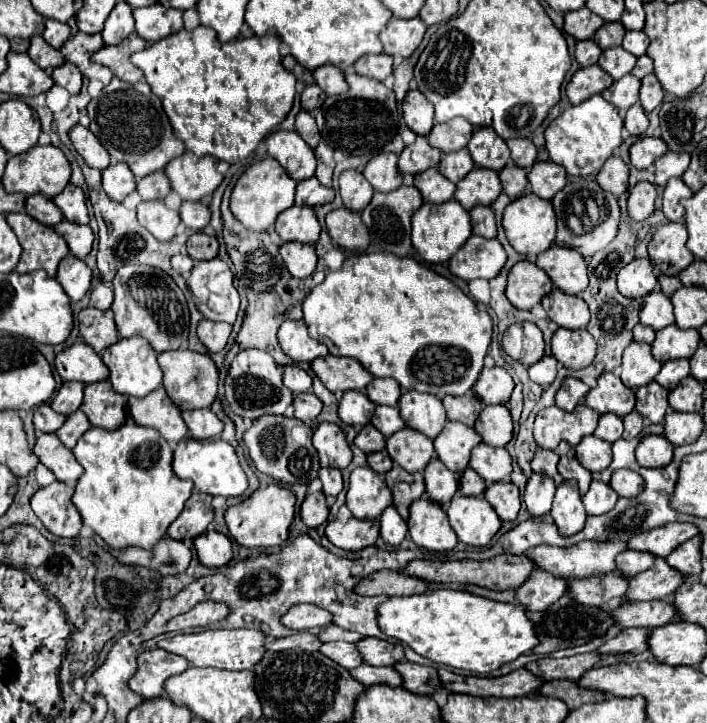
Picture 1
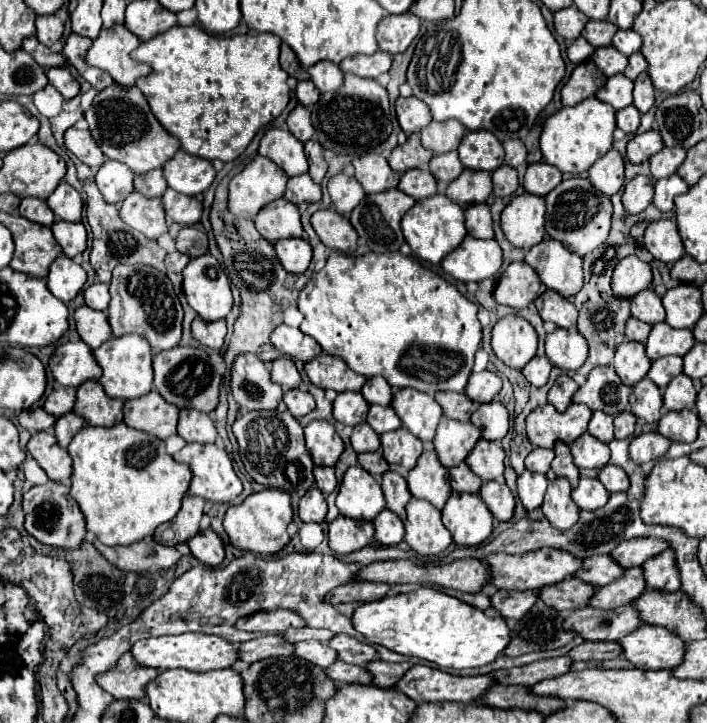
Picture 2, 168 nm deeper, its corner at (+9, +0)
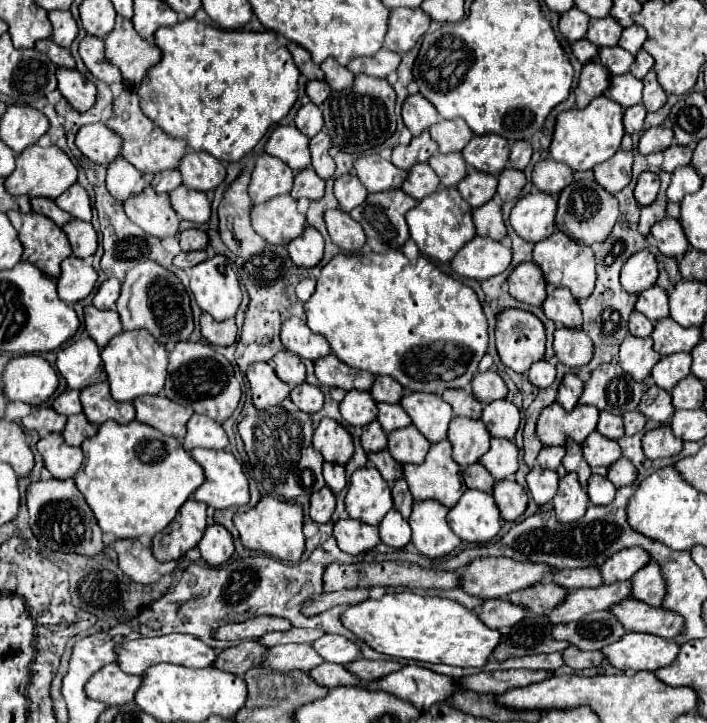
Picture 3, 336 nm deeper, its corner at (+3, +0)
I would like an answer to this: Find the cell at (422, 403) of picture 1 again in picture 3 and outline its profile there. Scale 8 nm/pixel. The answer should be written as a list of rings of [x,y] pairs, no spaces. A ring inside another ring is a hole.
[[[410,392],[400,400],[400,406],[412,418],[412,424],[424,434],[428,442],[440,442],[446,438],[448,422],[452,420],[452,408],[436,394]]]

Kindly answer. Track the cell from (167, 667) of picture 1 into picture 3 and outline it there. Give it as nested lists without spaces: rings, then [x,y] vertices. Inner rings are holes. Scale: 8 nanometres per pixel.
[[[110,662],[88,680],[86,690],[90,698],[96,698],[108,706],[118,706],[132,702],[140,686],[142,676],[130,676],[120,670],[118,662]]]

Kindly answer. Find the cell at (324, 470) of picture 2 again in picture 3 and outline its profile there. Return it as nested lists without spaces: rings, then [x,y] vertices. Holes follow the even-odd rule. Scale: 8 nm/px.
[[[324,462],[324,480],[334,494],[338,494],[346,486],[346,476],[344,476],[344,466],[342,464],[332,464]]]

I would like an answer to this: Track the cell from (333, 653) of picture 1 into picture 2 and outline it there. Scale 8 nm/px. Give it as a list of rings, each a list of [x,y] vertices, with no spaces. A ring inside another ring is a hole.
[[[316,640],[296,642],[294,644],[294,656],[302,658],[306,662],[314,662],[320,668],[328,668],[330,662],[336,662],[336,652],[330,650],[326,644],[316,642]]]

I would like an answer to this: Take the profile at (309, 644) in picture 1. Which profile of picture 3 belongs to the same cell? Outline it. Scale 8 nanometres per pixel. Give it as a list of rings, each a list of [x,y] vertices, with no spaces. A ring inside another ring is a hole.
[[[246,640],[222,650],[214,666],[224,672],[232,672],[236,676],[244,676],[250,668],[260,666],[266,654],[268,654],[268,648],[262,646],[258,640]]]

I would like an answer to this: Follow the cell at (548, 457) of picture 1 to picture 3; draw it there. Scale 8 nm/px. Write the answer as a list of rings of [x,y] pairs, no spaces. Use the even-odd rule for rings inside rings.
[[[544,446],[538,454],[538,464],[548,470],[556,470],[564,458],[564,448],[560,446]]]

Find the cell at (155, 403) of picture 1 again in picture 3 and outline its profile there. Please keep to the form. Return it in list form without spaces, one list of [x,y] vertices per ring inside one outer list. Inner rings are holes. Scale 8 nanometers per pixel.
[[[146,394],[134,400],[136,408],[136,420],[144,422],[166,436],[174,436],[178,440],[186,434],[186,422],[194,414],[192,408],[180,406],[172,400],[168,400],[162,394]]]

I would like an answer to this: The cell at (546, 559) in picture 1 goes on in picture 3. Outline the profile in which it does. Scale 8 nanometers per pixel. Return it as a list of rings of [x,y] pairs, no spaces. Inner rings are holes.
[[[476,558],[468,564],[464,576],[462,576],[462,588],[472,594],[478,596],[482,600],[488,598],[506,598],[508,594],[522,590],[522,588],[530,588],[538,582],[542,582],[546,576],[552,576],[556,570],[550,564],[534,564],[534,562],[516,562],[512,558]]]

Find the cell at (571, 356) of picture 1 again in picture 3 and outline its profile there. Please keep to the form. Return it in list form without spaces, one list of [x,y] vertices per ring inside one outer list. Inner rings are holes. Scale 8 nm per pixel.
[[[558,328],[554,332],[556,358],[570,368],[586,366],[592,360],[592,340],[578,328]]]

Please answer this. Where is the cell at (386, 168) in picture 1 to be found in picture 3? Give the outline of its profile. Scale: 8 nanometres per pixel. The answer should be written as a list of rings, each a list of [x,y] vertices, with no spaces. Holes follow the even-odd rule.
[[[378,154],[358,158],[354,162],[354,168],[356,168],[356,176],[368,188],[368,192],[384,192],[390,188],[400,188],[408,174],[396,168],[390,160],[380,158]]]

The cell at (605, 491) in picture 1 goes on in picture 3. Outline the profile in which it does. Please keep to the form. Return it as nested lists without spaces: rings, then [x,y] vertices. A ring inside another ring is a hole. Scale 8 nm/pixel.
[[[592,474],[588,480],[588,496],[594,506],[610,504],[616,496],[616,486],[612,486],[612,482],[608,482],[608,478]]]

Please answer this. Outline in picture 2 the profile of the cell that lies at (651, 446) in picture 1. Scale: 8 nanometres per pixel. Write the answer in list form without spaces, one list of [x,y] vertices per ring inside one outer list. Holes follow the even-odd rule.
[[[658,432],[640,434],[630,442],[630,458],[640,464],[654,458],[662,458],[668,452],[670,444],[672,442],[668,438],[662,438],[662,434]]]

